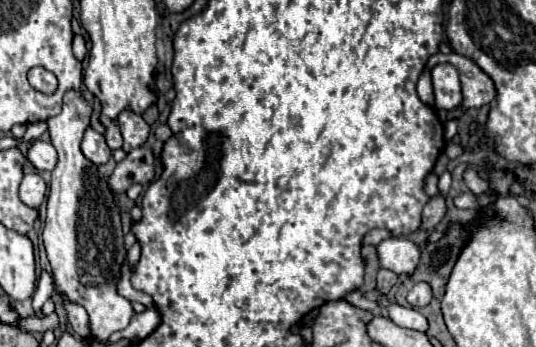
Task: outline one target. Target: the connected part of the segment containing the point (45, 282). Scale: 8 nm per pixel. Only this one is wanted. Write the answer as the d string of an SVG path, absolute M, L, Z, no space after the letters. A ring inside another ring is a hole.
M41 273L39 283L37 283L37 289L33 293L33 311L35 311L35 315L39 319L45 317L43 311L41 311L41 307L51 297L51 293L53 293L53 281L51 281L51 277L49 277L49 273Z

